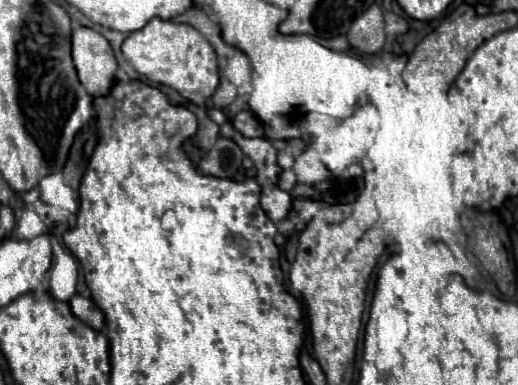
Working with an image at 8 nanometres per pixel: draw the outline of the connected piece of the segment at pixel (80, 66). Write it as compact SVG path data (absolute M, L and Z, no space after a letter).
M77 27L73 31L73 63L81 85L91 97L109 95L117 81L117 61L103 35L87 27Z

